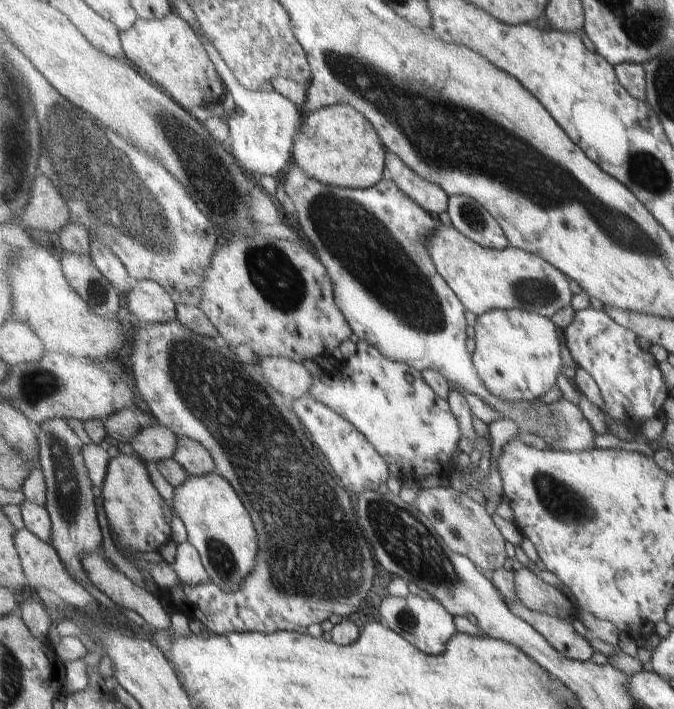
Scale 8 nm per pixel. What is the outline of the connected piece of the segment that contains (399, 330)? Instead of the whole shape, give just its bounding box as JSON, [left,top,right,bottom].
[284,164,603,453]

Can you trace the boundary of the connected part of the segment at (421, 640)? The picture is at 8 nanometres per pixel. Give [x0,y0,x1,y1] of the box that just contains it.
[379,594,458,655]

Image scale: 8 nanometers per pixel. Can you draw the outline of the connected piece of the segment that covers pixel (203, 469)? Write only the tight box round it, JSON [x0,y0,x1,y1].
[174,437,217,475]

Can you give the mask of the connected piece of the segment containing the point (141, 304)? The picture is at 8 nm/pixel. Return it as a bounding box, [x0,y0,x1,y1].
[128,281,178,324]

